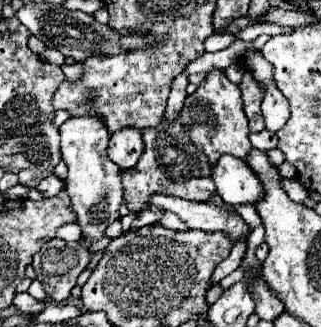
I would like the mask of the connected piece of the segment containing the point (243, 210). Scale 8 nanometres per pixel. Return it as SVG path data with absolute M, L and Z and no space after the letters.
M236 204L236 206L228 206L228 208L232 208L234 212L238 212L238 214L244 218L244 222L250 224L250 228L256 228L256 226L262 224L256 208L250 206L250 204Z

